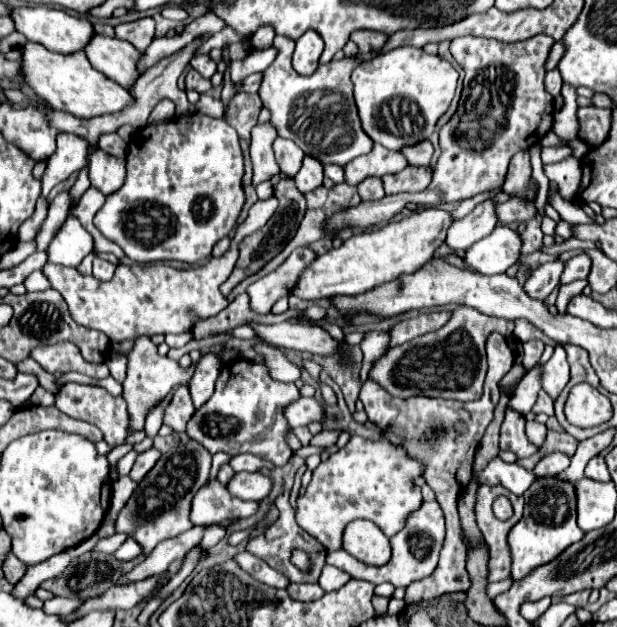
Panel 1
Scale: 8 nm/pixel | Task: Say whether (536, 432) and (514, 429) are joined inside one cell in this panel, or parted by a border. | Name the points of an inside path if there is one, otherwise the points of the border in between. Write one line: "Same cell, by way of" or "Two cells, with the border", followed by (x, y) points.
Two cells, with the border (527, 419), (525, 425), (526, 436), (528, 436), (528, 440), (530, 440), (532, 444), (535, 444), (539, 447)

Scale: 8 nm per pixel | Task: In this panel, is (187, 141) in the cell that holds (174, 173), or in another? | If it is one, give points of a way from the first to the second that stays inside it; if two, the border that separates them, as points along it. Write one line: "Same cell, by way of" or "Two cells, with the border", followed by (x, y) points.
Same cell, by way of (180, 157)

